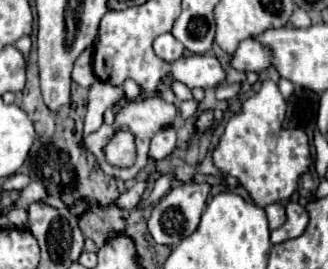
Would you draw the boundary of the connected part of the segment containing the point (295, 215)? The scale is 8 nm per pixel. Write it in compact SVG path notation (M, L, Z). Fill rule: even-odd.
M290 201L288 205L286 205L286 215L288 215L288 219L286 219L286 223L280 227L280 229L276 229L276 231L272 231L272 243L276 245L276 243L284 243L284 241L288 241L288 239L296 239L296 237L300 237L304 231L306 231L306 227L308 227L308 211L300 205L300 203L296 203L296 201Z

